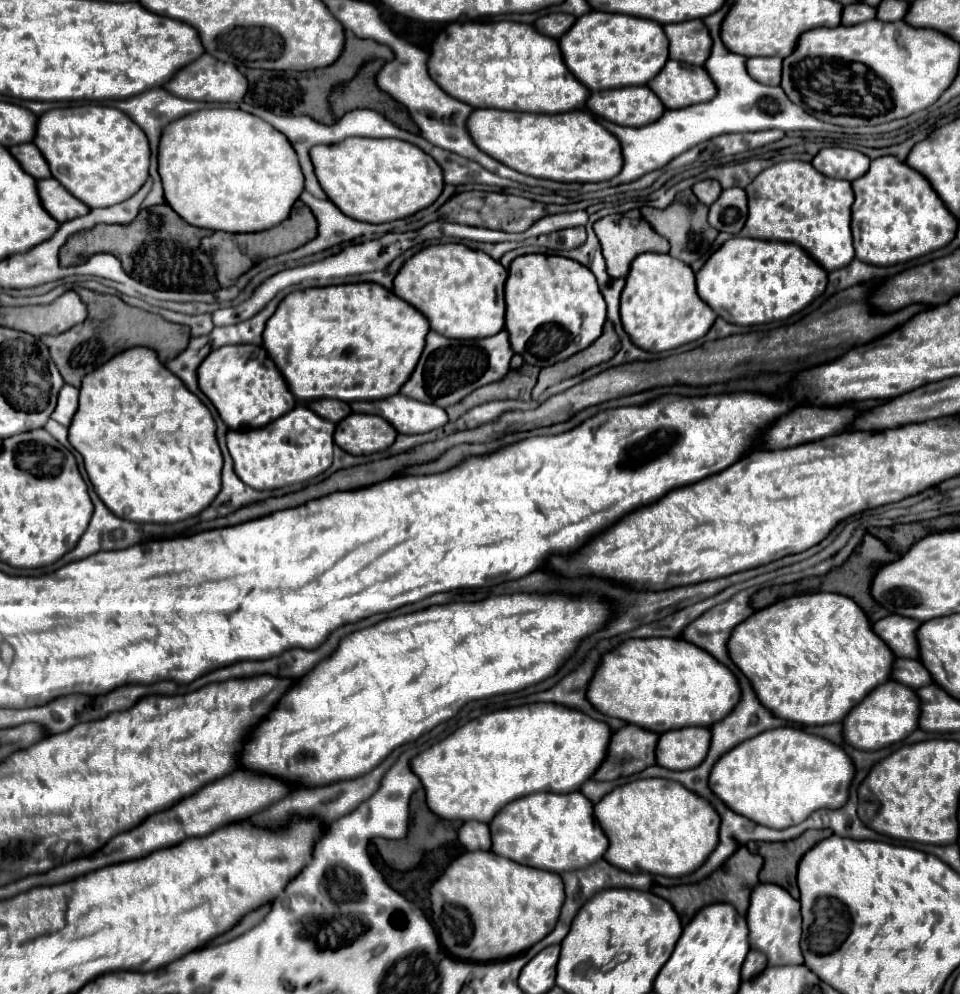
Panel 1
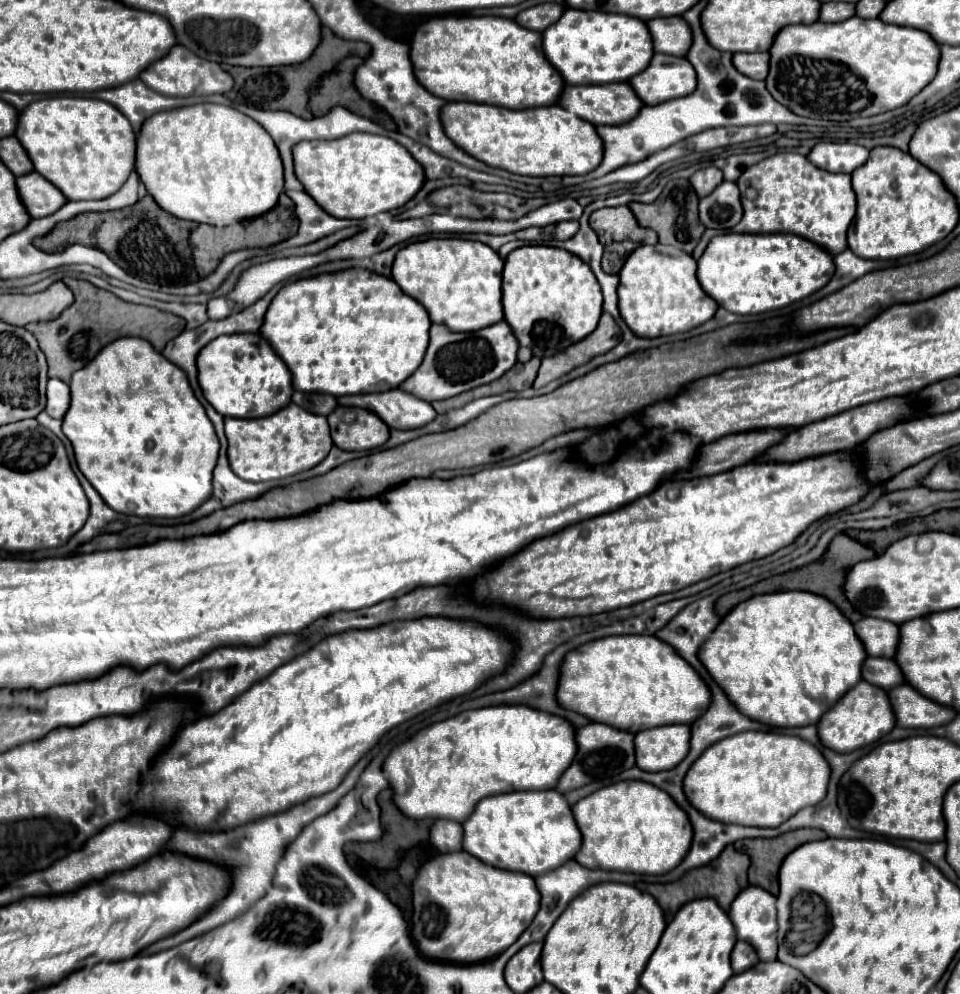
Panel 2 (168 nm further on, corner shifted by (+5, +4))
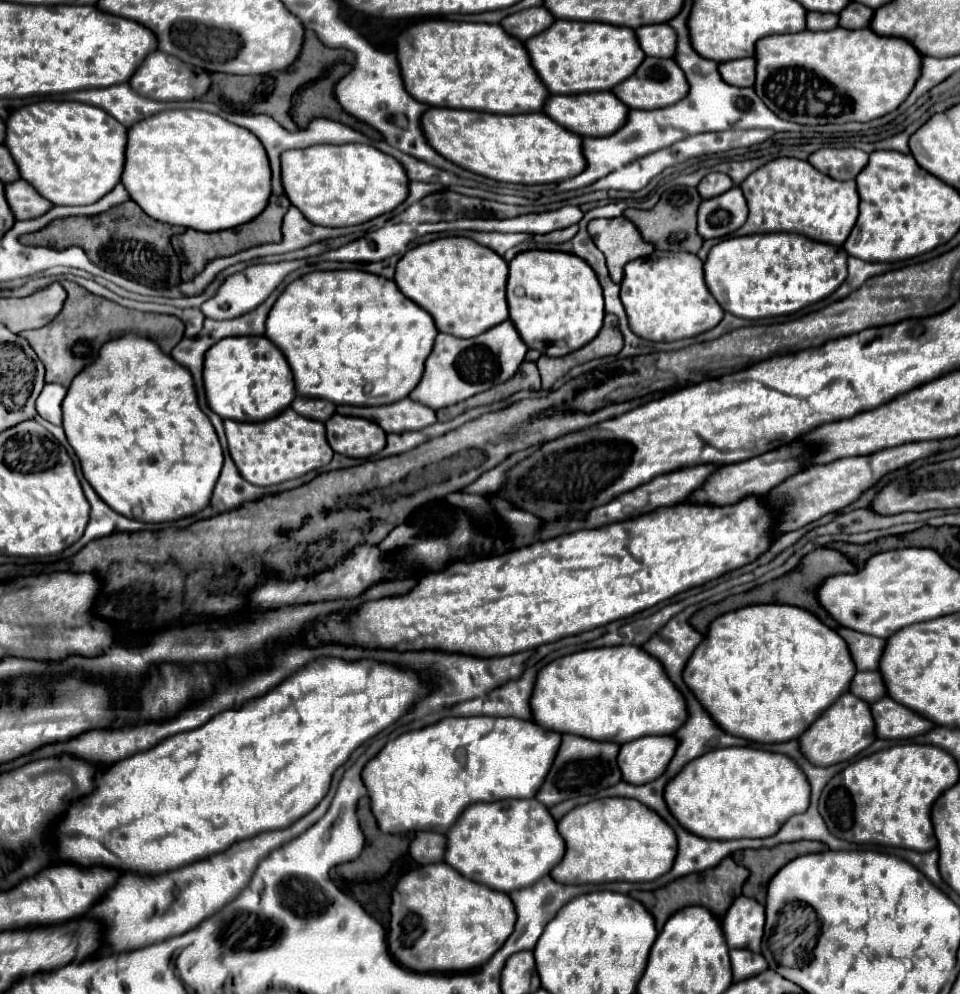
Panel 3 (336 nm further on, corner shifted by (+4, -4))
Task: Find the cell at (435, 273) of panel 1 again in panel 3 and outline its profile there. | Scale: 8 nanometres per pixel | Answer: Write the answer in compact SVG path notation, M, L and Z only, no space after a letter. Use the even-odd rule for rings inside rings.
M439 238L409 250L395 270L399 290L429 312L439 332L467 338L509 320L505 302L507 262L469 238Z

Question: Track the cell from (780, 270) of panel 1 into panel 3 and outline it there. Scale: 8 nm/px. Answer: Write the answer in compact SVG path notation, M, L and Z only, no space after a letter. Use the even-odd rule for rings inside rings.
M749 234L727 238L715 244L705 260L705 284L719 306L739 318L759 320L771 316L787 316L831 296L847 278L847 252L841 246L813 242L801 234Z

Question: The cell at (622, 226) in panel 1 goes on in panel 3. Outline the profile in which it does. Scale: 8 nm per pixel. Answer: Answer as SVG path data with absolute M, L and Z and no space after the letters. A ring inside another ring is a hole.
M625 216L621 218L599 218L589 222L589 234L603 250L609 276L613 282L621 282L623 266L629 260L637 260L649 256L655 248L649 242L643 242L635 224L631 224Z

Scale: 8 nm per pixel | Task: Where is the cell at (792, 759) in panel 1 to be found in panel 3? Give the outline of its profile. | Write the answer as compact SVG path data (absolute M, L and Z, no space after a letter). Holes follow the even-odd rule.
M731 746L699 756L667 784L665 800L673 816L691 832L717 840L767 838L811 804L811 784L799 764L787 754Z

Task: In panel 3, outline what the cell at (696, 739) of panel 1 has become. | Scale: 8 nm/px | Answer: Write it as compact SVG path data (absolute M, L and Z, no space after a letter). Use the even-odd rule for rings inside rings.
M643 736L627 742L619 750L619 768L623 768L623 780L631 784L647 784L659 778L671 756L675 756L677 740L673 736Z

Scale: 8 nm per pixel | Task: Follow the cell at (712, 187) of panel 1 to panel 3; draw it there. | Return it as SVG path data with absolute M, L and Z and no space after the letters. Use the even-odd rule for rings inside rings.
M711 172L711 174L707 174L707 176L699 182L697 192L701 194L703 200L707 200L707 198L715 198L715 196L727 192L731 186L733 186L733 182L731 182L731 178L729 178L727 174Z

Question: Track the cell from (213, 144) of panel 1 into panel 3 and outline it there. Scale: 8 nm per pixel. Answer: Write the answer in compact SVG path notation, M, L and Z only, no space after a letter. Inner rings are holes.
M171 110L161 112L129 128L125 152L125 170L121 182L131 198L155 220L195 228L201 232L217 232L241 226L257 218L271 196L271 166L259 138L247 128L239 128L229 120L203 110Z

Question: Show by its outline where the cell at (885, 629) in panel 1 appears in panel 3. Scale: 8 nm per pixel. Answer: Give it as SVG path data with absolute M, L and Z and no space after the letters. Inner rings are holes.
M839 628L837 632L849 644L849 650L857 664L857 670L879 670L879 660L883 656L883 646L885 646L883 638L855 632L849 628Z

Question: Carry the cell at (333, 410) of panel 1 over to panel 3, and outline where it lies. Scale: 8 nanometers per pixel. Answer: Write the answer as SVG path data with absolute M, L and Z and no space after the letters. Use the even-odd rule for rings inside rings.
M297 396L291 404L291 408L311 420L319 420L325 422L329 416L335 414L335 404L331 404L329 400L319 400L319 398L301 398Z

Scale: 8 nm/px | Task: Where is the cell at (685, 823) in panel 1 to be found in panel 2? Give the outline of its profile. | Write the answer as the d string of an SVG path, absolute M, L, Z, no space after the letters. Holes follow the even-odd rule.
M640 780L600 788L572 808L578 828L582 828L582 852L578 852L574 860L590 870L666 874L682 862L692 842L688 816L666 792Z

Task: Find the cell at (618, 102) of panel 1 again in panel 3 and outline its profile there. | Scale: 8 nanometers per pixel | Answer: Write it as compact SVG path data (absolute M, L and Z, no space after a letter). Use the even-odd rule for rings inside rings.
M613 92L551 96L551 100L547 100L547 108L543 108L543 112L551 120L561 124L563 128L577 132L579 136L611 136L627 122L627 116L629 116L629 108Z

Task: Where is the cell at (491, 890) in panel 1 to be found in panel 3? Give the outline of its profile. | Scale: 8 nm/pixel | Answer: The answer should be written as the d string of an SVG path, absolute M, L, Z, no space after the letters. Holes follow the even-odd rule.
M445 862L407 872L399 878L391 898L389 950L401 966L415 972L465 972L479 968L507 942L517 922L509 894L477 884ZM409 914L419 914L419 926L425 932L411 946L405 946L401 936L405 932L403 920Z

